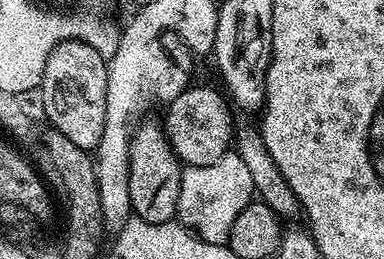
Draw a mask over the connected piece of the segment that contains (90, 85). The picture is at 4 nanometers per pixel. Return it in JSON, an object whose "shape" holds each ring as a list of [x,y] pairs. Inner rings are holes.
{"shape":[[[65,39],[50,53],[39,90],[45,101],[44,118],[76,146],[96,149],[106,121],[108,68],[101,52],[82,39]]]}

